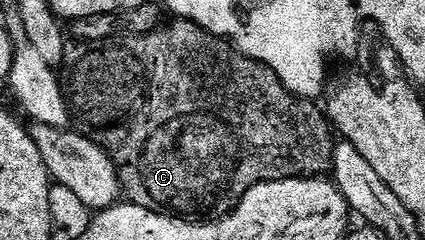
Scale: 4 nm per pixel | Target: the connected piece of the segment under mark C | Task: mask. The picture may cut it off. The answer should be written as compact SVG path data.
M176 17L171 21L172 27L161 26L148 35L112 38L98 43L85 42L81 46L81 51L67 52L66 62L62 68L64 103L68 107L71 126L88 139L93 139L100 148L108 152L120 178L123 198L127 202L142 205L142 209L156 211L159 215L171 215L178 219L193 221L211 221L229 215L242 201L244 194L254 189L254 185L283 179L324 177L331 172L334 131L325 112L321 108L319 111L315 102L301 99L299 95L291 95L286 85L282 85L282 81L265 63L243 55L228 40L211 35L209 31L188 19Z

